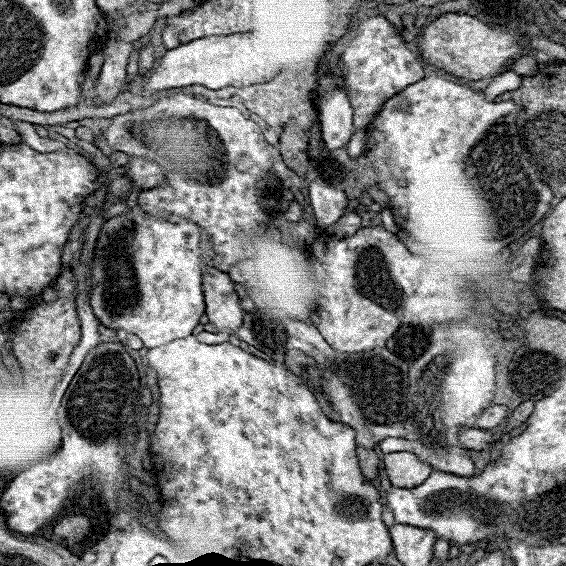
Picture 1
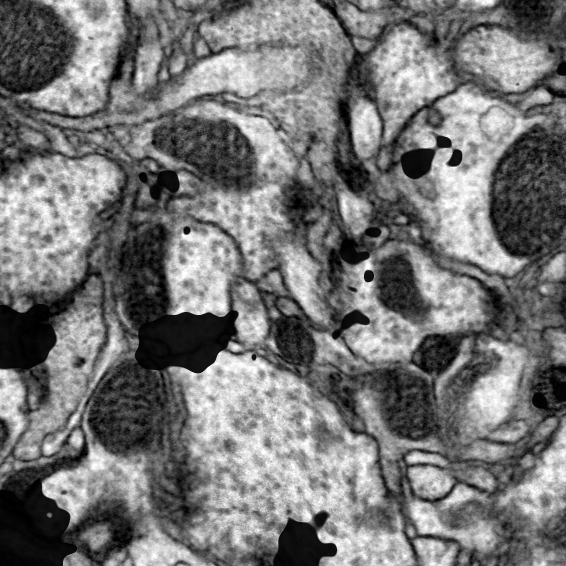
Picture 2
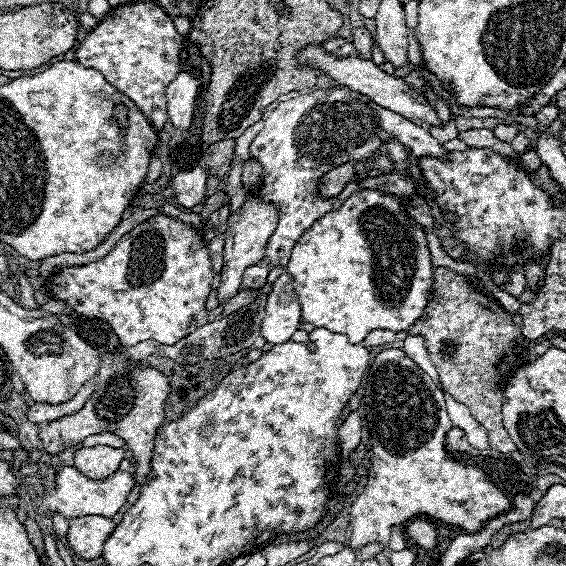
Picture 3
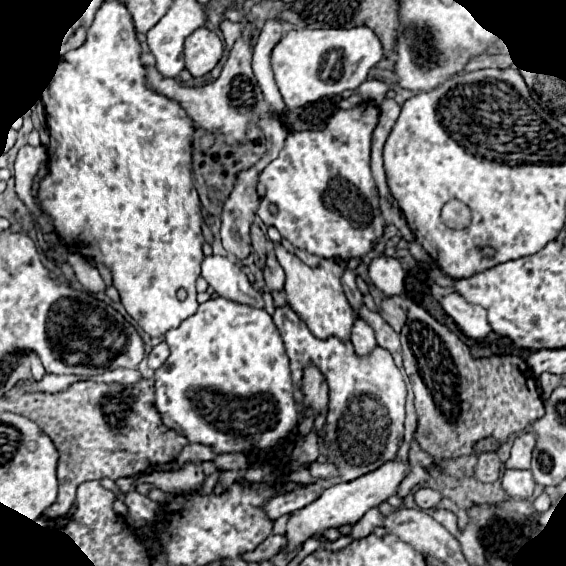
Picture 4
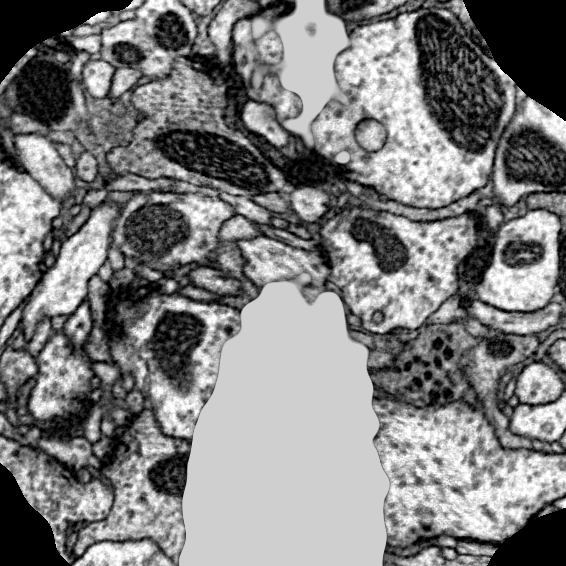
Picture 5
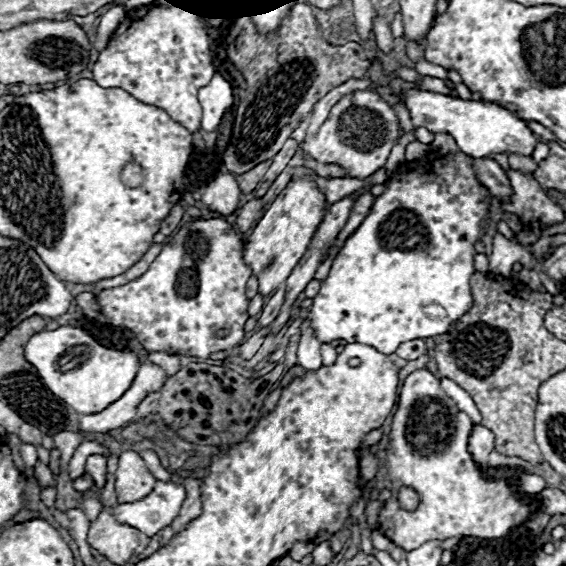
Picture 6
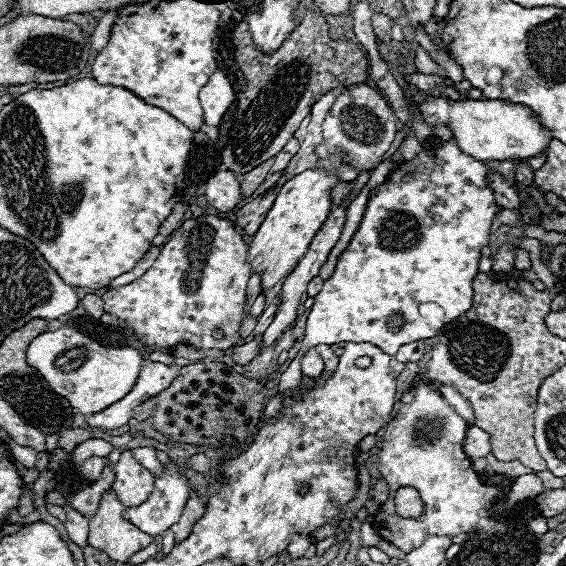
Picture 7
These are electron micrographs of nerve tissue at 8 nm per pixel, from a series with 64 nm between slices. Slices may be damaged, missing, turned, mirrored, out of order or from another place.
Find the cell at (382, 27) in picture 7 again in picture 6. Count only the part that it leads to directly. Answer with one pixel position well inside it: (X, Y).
(381, 27)

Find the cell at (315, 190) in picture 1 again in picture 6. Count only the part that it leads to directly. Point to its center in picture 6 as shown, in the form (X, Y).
(223, 195)

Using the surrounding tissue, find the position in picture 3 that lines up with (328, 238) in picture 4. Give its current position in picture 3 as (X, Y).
(191, 254)

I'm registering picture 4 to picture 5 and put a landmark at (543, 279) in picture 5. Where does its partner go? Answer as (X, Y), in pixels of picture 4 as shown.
(308, 45)

